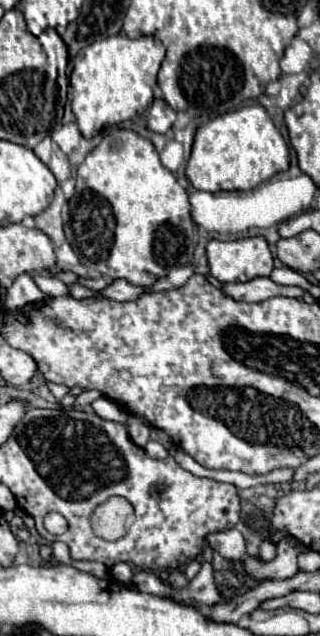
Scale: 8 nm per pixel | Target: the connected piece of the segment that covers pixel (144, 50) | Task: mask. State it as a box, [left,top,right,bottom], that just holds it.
[70,34,176,140]

